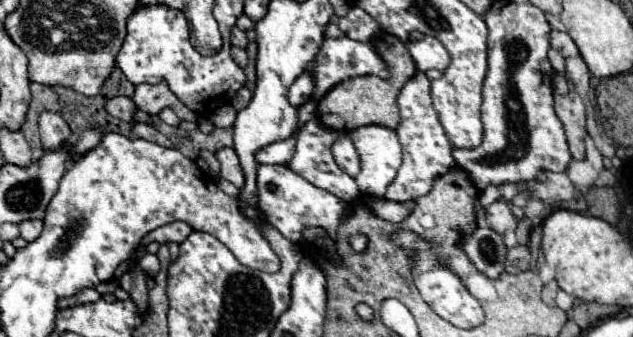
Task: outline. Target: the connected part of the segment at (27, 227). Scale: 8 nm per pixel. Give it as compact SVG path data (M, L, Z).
M27 219L27 221L19 223L19 231L25 241L37 239L41 235L41 229L43 229L43 221L39 221L39 219Z

